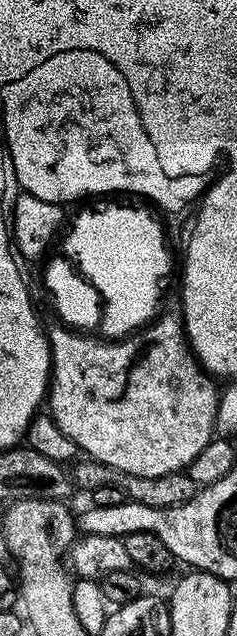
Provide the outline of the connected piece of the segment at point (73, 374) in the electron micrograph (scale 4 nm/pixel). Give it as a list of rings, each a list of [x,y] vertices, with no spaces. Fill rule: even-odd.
[[[119,284],[116,287],[116,297],[112,297],[114,307],[110,309],[104,289],[96,289],[96,301],[98,301],[98,315],[100,321],[96,325],[84,327],[76,337],[74,335],[57,336],[60,331],[60,319],[44,319],[44,329],[47,334],[54,335],[49,338],[50,342],[50,384],[48,386],[48,416],[72,439],[72,443],[78,445],[79,450],[87,458],[104,463],[113,469],[119,469],[132,475],[168,475],[169,473],[181,473],[189,470],[192,459],[204,451],[204,447],[210,442],[216,433],[218,420],[219,386],[211,374],[205,372],[198,360],[194,358],[186,343],[186,327],[182,323],[182,294],[177,288],[174,289],[127,289]]]

